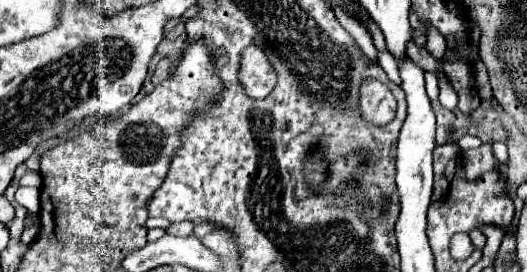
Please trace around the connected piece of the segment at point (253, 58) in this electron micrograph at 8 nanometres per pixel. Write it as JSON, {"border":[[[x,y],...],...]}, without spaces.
{"border":[[[248,47],[242,57],[242,71],[240,71],[240,81],[246,89],[246,93],[254,99],[266,97],[274,85],[276,85],[276,73],[258,47]]]}

